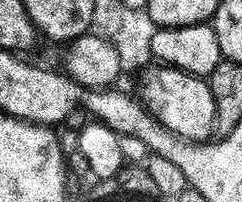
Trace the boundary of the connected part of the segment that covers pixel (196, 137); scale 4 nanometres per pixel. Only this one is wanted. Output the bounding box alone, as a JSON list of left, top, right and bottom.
[141,64,215,143]

